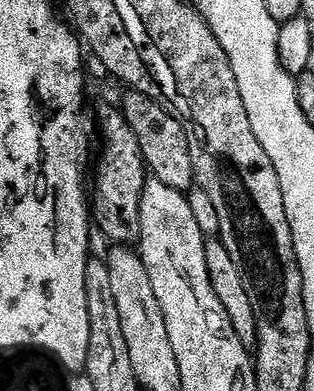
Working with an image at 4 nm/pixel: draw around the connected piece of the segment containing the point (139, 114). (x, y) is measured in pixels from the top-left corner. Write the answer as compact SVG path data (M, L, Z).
M132 88L124 92L125 99L119 102L119 109L124 114L127 124L131 124L131 132L135 132L139 148L143 148L143 160L148 173L167 184L167 188L175 188L182 192L193 189L195 179L191 164L191 144L187 144L185 126L151 95Z

